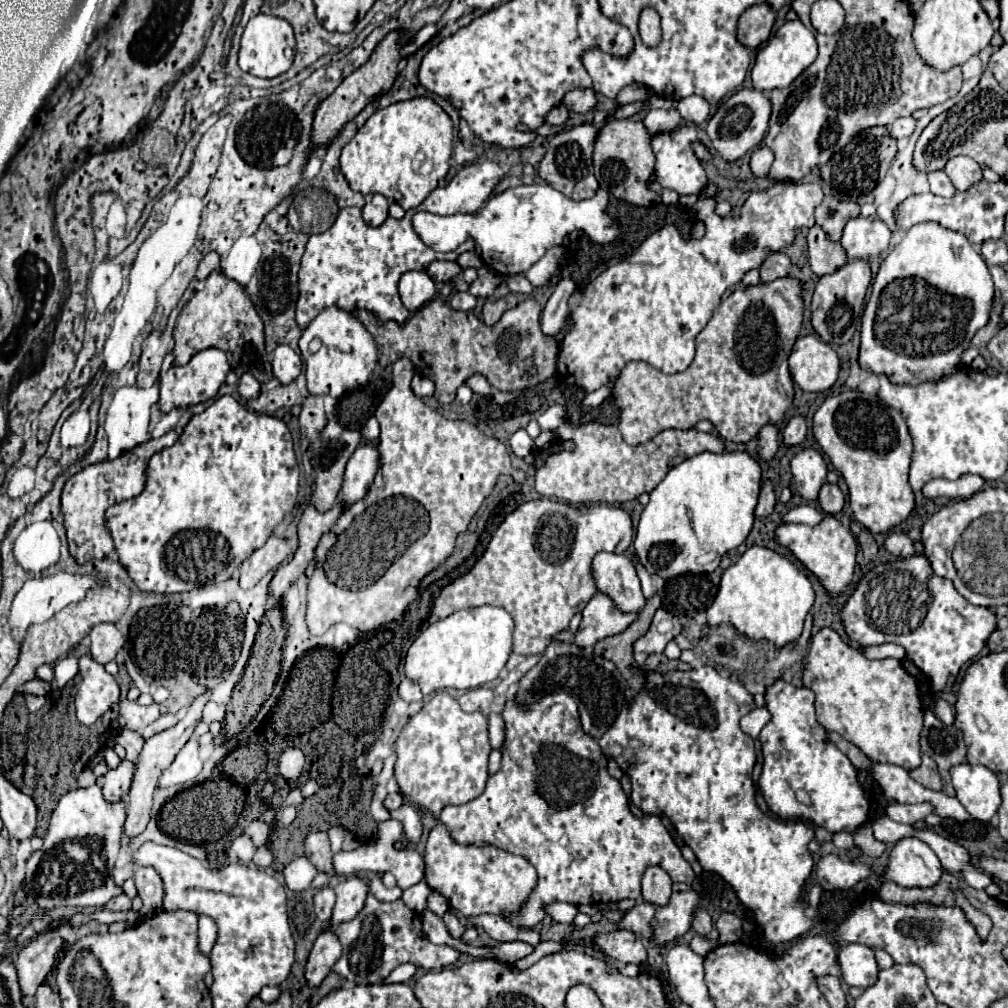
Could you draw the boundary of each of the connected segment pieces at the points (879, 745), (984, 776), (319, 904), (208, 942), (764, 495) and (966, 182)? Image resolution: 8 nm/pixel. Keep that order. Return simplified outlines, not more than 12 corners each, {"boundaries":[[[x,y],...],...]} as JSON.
{"boundaries":[[[812,636],[816,718],[870,760],[920,766],[918,682]],[[958,764],[950,774],[970,816],[988,822],[1002,804],[998,776]],[[322,888],[314,896],[314,912],[320,920],[332,918],[336,894]],[[200,916],[200,950],[208,954],[216,942],[218,926],[210,916]],[[764,482],[756,518],[766,518],[776,504],[774,484]],[[970,156],[950,158],[944,170],[956,190],[968,190],[982,178]]]}

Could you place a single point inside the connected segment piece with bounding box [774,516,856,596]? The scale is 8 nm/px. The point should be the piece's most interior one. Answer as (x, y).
(828, 550)

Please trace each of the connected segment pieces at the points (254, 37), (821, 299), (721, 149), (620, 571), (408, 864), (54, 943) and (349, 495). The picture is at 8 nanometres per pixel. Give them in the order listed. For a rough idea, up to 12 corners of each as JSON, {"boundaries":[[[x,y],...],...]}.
{"boundaries":[[[250,18],[238,66],[258,78],[284,74],[294,60],[292,26]],[[850,260],[820,278],[812,326],[846,344],[864,312],[870,264]],[[738,90],[708,120],[716,152],[734,162],[754,150],[770,100]],[[598,552],[592,578],[620,612],[640,612],[646,598],[626,554]],[[398,820],[376,842],[334,856],[336,874],[392,872],[402,890],[418,884],[424,858],[396,850]],[[52,920],[18,954],[16,970],[24,1004],[52,970],[64,940]],[[366,442],[350,456],[340,500],[362,500],[378,472],[380,452]]]}

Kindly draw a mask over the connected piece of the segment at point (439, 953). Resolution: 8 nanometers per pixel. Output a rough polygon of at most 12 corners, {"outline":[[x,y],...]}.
{"outline":[[368,894],[334,928],[334,972],[376,984],[410,962],[438,970],[460,950],[436,946],[402,900]]}

